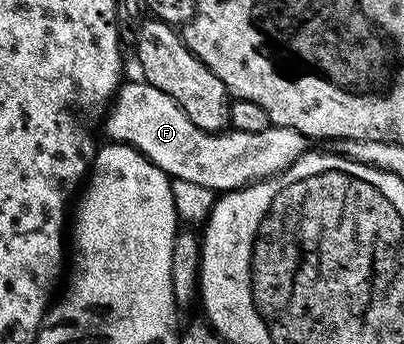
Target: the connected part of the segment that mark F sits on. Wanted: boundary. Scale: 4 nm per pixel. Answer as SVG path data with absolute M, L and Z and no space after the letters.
M144 80L136 81L126 81L108 103L106 139L135 147L170 179L191 180L191 184L203 184L203 188L214 192L242 190L253 182L281 174L310 149L310 139L295 132L295 128L272 124L263 132L239 132L232 128L214 132L195 128L167 92L159 92L159 88Z

